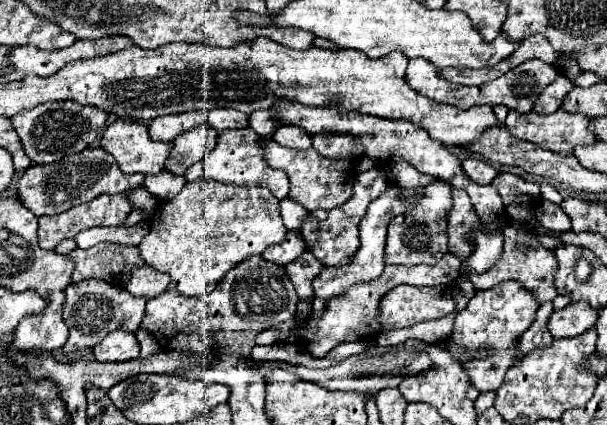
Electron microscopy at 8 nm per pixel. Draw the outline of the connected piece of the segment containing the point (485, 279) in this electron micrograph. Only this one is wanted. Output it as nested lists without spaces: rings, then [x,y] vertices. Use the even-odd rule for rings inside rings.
[[[506,226],[506,230],[504,230],[504,252],[502,252],[502,258],[486,274],[476,274],[470,280],[472,280],[472,284],[474,284],[476,290],[480,290],[480,288],[492,288],[492,286],[496,286],[496,284],[500,284],[504,280],[516,280],[516,282],[520,282],[526,290],[530,290],[536,296],[538,304],[544,304],[544,302],[552,302],[558,296],[558,292],[554,290],[554,282],[552,282],[552,278],[554,278],[554,266],[556,266],[556,262],[554,262],[552,250],[542,250],[542,246],[534,246],[534,236],[530,232],[518,230],[514,226]],[[518,240],[524,242],[520,248],[516,244]]]

